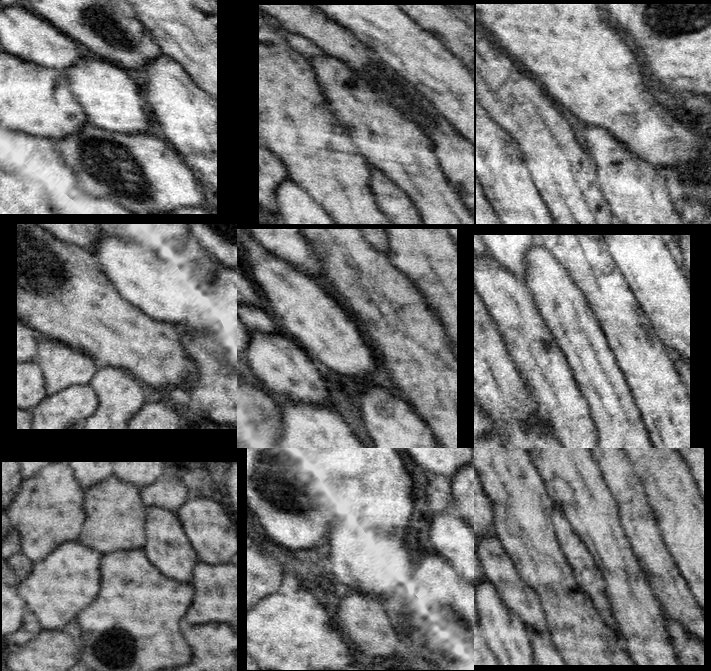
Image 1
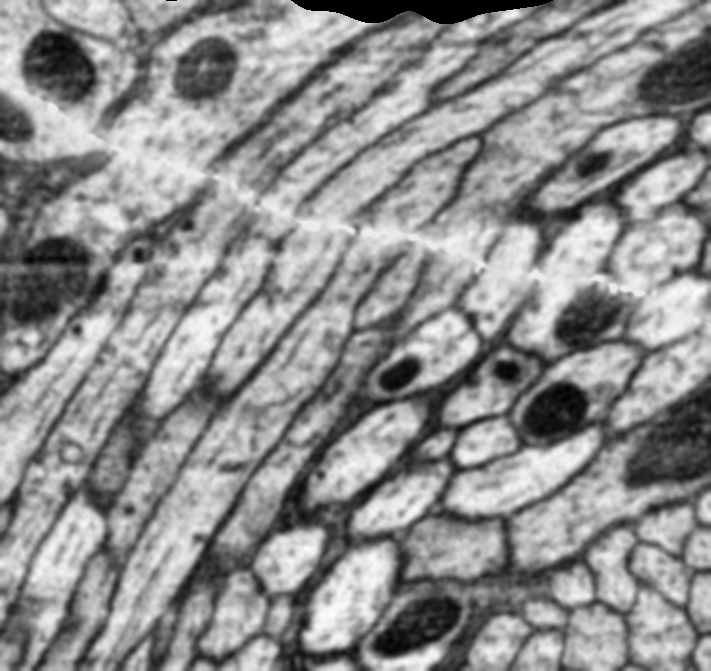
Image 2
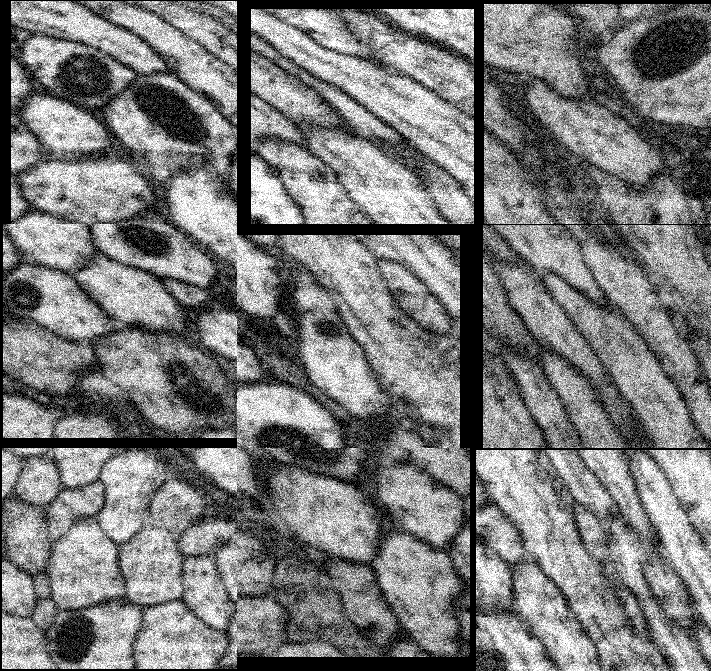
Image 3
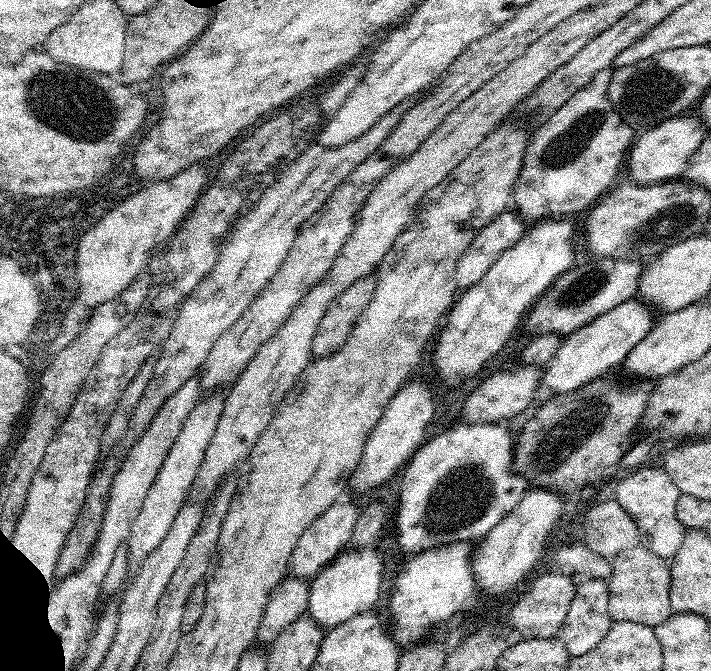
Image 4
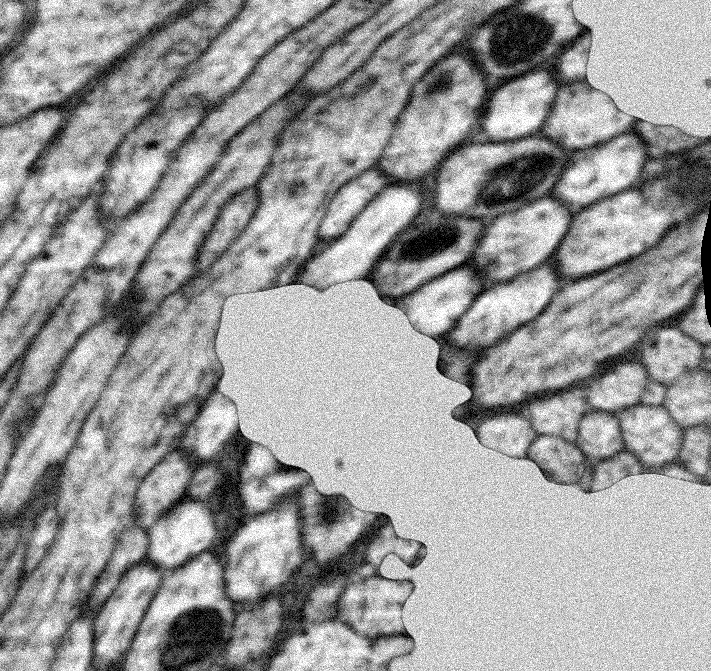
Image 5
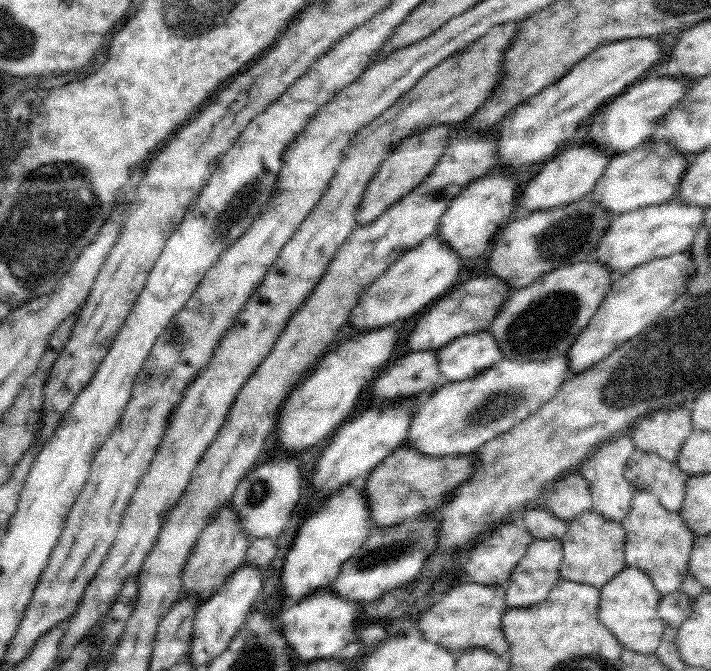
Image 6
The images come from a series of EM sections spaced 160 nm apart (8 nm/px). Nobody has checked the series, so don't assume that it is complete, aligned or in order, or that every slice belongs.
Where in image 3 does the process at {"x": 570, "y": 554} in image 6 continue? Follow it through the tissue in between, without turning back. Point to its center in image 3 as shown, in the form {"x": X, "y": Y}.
{"x": 152, "y": 564}

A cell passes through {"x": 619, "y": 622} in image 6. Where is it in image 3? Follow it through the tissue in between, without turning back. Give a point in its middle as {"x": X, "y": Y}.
{"x": 90, "y": 648}

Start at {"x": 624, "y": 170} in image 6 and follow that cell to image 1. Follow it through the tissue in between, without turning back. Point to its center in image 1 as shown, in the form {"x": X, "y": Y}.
{"x": 32, "y": 98}

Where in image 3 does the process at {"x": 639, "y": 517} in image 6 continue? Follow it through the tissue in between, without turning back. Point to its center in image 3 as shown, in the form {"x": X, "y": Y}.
{"x": 83, "y": 571}

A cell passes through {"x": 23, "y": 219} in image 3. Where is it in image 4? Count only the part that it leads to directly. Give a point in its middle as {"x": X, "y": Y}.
{"x": 687, "y": 272}

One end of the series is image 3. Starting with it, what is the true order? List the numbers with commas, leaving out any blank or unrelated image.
3, 4, 5, 1, 2, 6

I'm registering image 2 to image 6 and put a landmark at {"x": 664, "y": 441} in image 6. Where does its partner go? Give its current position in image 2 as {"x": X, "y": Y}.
{"x": 664, "y": 535}

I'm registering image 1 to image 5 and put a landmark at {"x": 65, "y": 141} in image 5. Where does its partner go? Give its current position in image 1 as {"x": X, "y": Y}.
{"x": 559, "y": 140}

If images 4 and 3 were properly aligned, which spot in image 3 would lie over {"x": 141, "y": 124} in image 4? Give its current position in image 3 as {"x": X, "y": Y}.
{"x": 608, "y": 59}

